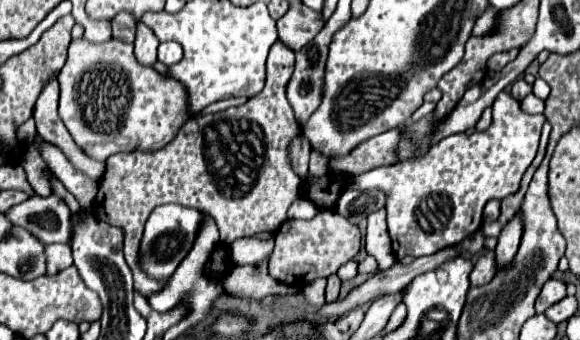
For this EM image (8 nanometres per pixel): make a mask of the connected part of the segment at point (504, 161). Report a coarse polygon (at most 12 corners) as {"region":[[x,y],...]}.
{"region":[[544,115],[492,125],[352,177],[388,195],[396,261],[432,255],[518,191]]}

